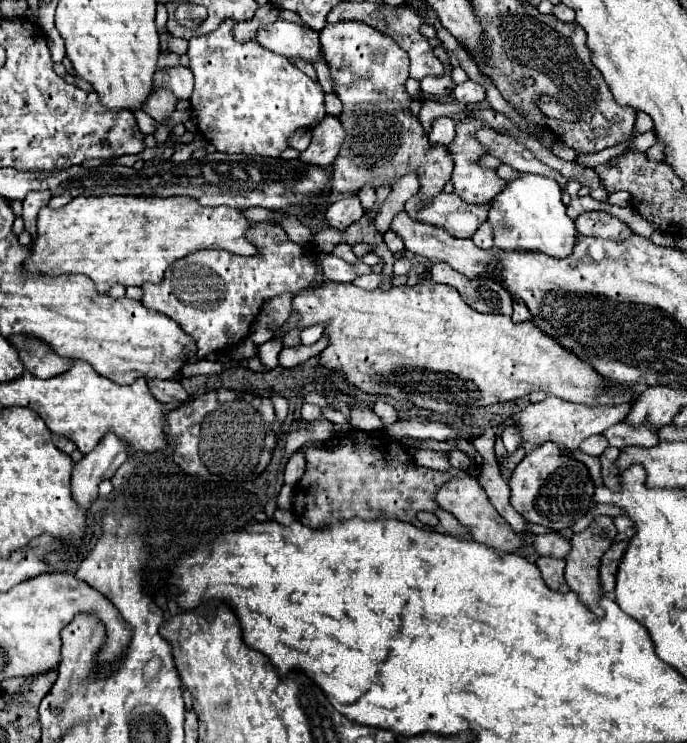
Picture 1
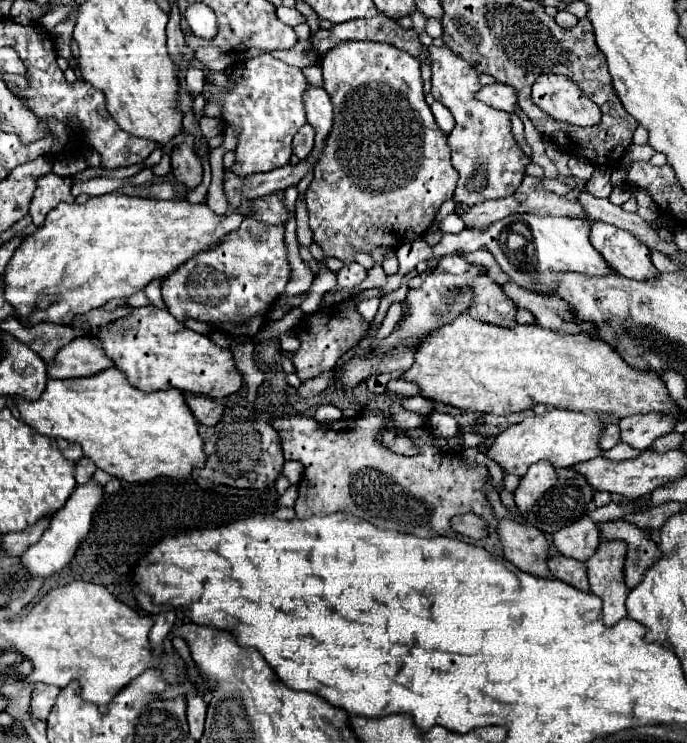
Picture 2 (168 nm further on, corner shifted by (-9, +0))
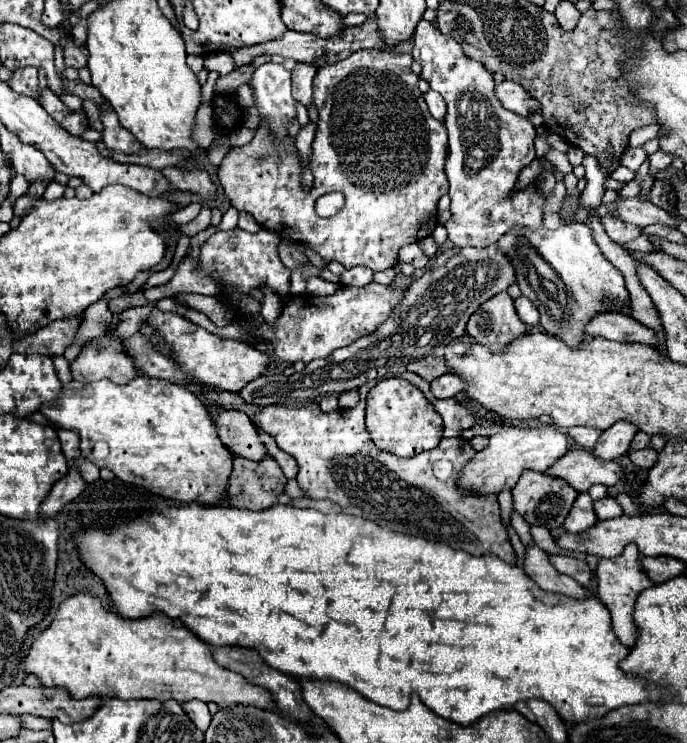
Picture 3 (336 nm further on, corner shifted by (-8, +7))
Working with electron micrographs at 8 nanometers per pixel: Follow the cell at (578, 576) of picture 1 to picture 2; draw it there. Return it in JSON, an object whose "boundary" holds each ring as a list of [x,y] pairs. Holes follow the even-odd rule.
{"boundary":[[[605,541],[599,545],[597,553],[587,561],[591,593],[601,597],[603,601],[603,621],[607,627],[627,617],[625,597],[629,595],[629,587],[623,585],[625,553],[627,553],[627,543]]]}

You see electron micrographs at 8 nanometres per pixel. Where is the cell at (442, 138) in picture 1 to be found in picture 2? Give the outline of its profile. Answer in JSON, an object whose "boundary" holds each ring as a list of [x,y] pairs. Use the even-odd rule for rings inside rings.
{"boundary":[[[437,101],[431,105],[431,111],[433,111],[433,115],[435,115],[437,125],[439,125],[445,133],[451,131],[451,127],[455,125],[455,123],[453,123],[453,115],[451,115],[451,113],[441,105],[441,103],[437,103]]]}

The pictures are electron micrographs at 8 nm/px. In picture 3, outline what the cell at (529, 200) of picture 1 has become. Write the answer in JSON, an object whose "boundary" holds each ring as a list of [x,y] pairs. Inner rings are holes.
{"boundary":[[[564,222],[556,230],[514,226],[498,240],[498,246],[516,270],[516,284],[520,286],[522,296],[538,306],[540,326],[550,334],[560,334],[570,346],[584,338],[582,328],[594,312],[614,312],[610,296],[628,300],[622,272],[600,252],[588,224],[584,222]],[[542,264],[550,270],[542,268]]]}

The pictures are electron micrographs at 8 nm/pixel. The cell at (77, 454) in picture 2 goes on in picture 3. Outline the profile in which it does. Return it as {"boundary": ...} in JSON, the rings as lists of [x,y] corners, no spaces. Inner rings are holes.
{"boundary":[[[58,430],[58,438],[62,442],[62,452],[68,460],[80,456],[80,446],[78,446],[78,434],[70,432],[70,430]]]}

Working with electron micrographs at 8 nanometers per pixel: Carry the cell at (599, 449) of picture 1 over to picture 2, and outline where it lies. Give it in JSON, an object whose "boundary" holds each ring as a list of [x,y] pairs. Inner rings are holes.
{"boundary":[[[617,443],[611,451],[605,451],[603,455],[605,455],[605,457],[611,457],[611,459],[631,459],[631,457],[635,459],[635,457],[641,455],[641,451],[629,447],[627,443]]]}

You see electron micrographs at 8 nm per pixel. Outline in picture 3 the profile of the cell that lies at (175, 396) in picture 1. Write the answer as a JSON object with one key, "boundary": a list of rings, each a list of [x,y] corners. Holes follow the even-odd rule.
{"boundary":[[[208,408],[208,412],[222,444],[228,446],[234,454],[246,456],[248,460],[260,460],[260,456],[266,454],[254,424],[244,412],[224,408]]]}

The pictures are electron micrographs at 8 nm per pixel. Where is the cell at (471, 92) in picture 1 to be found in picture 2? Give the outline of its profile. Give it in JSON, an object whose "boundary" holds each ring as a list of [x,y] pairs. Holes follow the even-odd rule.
{"boundary":[[[493,83],[493,85],[485,85],[479,93],[477,99],[487,103],[493,109],[501,109],[507,113],[515,113],[517,111],[517,95],[515,89],[509,85],[501,85],[501,83]]]}

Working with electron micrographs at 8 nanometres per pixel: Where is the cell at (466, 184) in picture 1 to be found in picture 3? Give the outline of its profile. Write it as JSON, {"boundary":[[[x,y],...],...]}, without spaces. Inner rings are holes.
{"boundary":[[[420,20],[414,36],[414,60],[422,64],[422,78],[430,88],[440,92],[448,104],[444,126],[448,130],[450,148],[446,160],[446,174],[450,180],[452,218],[444,224],[448,240],[454,246],[488,246],[508,232],[514,224],[528,224],[530,228],[543,227],[544,198],[534,183],[519,190],[510,198],[518,172],[536,158],[534,138],[536,130],[530,120],[502,108],[494,94],[492,74],[482,64],[466,58],[462,46],[430,28],[430,22]]]}

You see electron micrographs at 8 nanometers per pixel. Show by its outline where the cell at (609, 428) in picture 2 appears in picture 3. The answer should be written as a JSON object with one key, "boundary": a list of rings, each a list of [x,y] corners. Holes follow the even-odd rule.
{"boundary":[[[576,426],[576,428],[568,428],[568,434],[574,438],[576,444],[580,444],[582,448],[592,450],[594,444],[598,442],[602,430],[598,430],[598,428],[586,428],[586,426]]]}

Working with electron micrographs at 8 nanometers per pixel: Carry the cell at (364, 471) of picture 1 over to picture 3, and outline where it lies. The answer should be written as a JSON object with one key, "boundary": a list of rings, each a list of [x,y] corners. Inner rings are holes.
{"boundary":[[[403,372],[398,377],[414,384],[428,402],[434,404],[436,412],[444,420],[444,436],[440,444],[428,452],[422,452],[416,458],[398,458],[388,452],[380,452],[364,426],[364,408],[366,394],[382,378],[368,380],[360,386],[360,402],[350,410],[334,410],[330,414],[322,412],[318,404],[302,408],[284,408],[284,406],[252,406],[246,404],[238,394],[208,390],[208,404],[218,408],[242,410],[258,424],[264,432],[272,434],[278,448],[294,456],[300,466],[296,476],[304,498],[310,500],[330,500],[336,502],[344,514],[364,516],[378,526],[390,528],[394,532],[414,534],[428,540],[448,542],[454,548],[460,548],[472,556],[496,554],[506,562],[516,564],[516,554],[500,520],[500,508],[494,494],[466,492],[458,488],[458,476],[462,468],[474,458],[476,450],[462,440],[460,432],[474,426],[472,414],[460,406],[454,398],[438,400],[430,392],[430,384],[411,372]],[[448,460],[452,464],[452,474],[446,480],[440,480],[434,474],[434,464]]]}

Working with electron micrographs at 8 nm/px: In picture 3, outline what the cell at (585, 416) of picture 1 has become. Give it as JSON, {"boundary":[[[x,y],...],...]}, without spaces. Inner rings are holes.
{"boundary":[[[554,424],[538,426],[538,428],[510,426],[508,430],[490,436],[490,444],[484,450],[480,450],[474,456],[474,460],[470,460],[470,464],[466,464],[458,482],[460,482],[460,488],[472,490],[472,492],[498,494],[504,488],[512,488],[526,468],[546,472],[558,458],[564,456],[566,450],[568,450],[568,436],[560,432],[560,428]]]}

